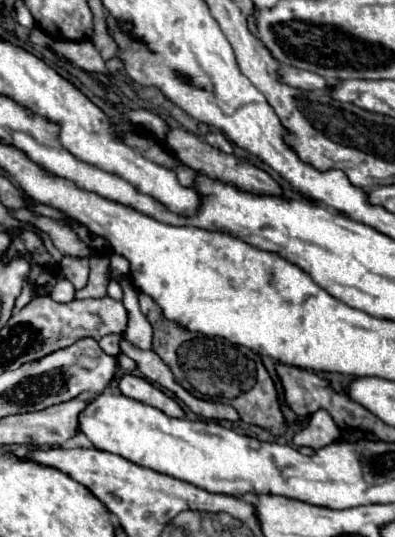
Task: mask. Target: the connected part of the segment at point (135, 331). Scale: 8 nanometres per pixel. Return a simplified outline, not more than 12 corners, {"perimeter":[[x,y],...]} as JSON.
{"perimeter":[[136,295],[126,339],[138,349],[152,347],[152,325],[140,313]]}

